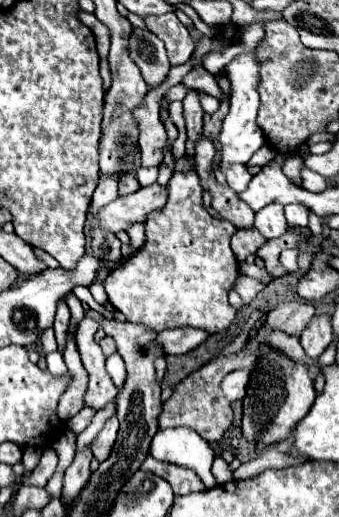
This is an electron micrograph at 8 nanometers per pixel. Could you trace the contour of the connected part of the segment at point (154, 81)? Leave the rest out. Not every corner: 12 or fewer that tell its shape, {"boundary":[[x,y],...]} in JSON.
{"boundary":[[134,29],[130,57],[150,89],[166,81],[170,63],[154,33]]}

